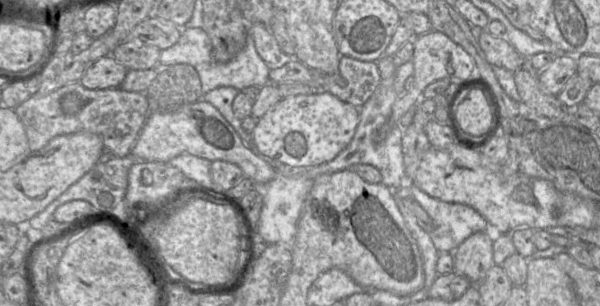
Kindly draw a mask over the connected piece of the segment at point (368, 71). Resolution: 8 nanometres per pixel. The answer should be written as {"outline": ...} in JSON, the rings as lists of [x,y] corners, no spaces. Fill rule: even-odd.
{"outline":[[[342,55],[335,74],[311,69],[315,91],[326,91],[343,102],[360,108],[374,93],[381,77],[377,62],[361,61]]]}

